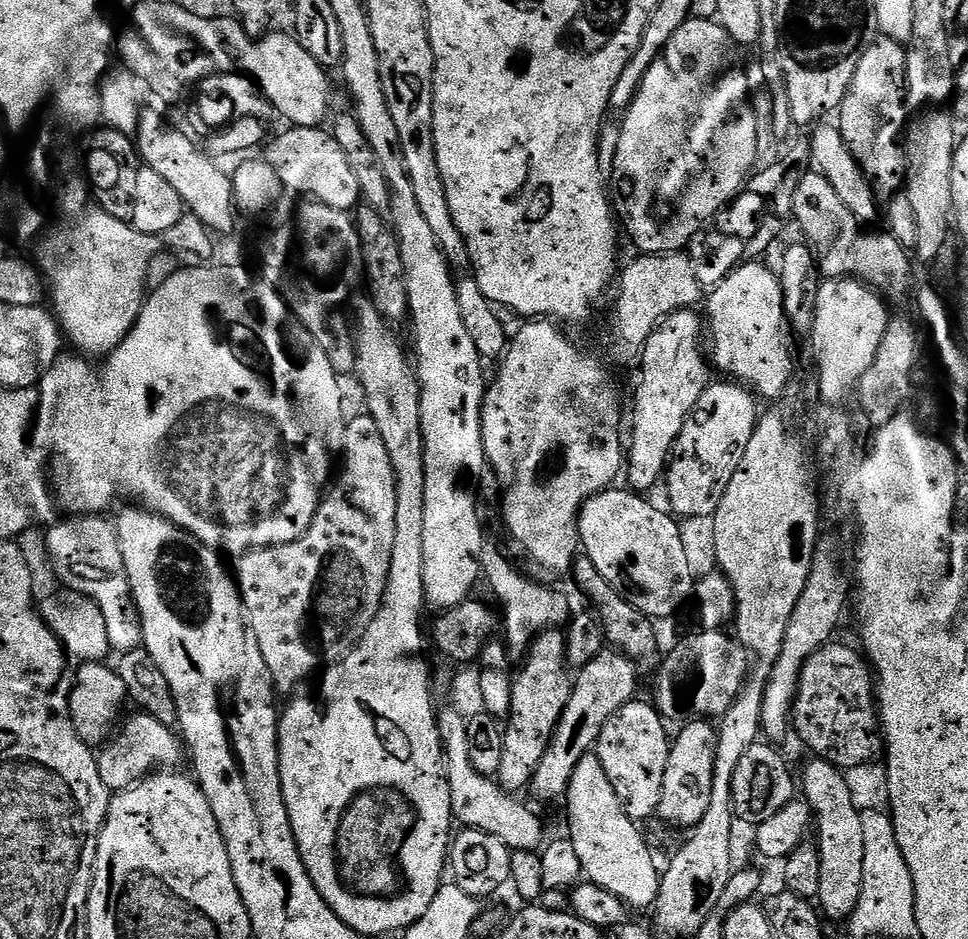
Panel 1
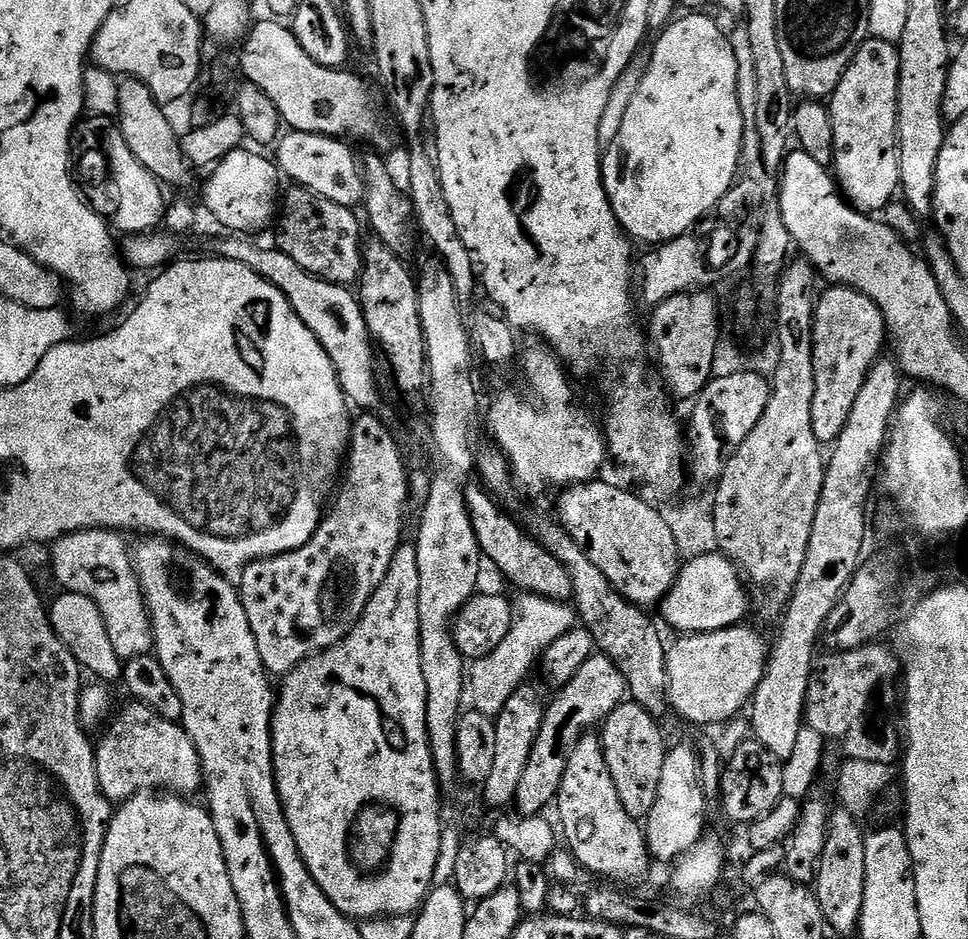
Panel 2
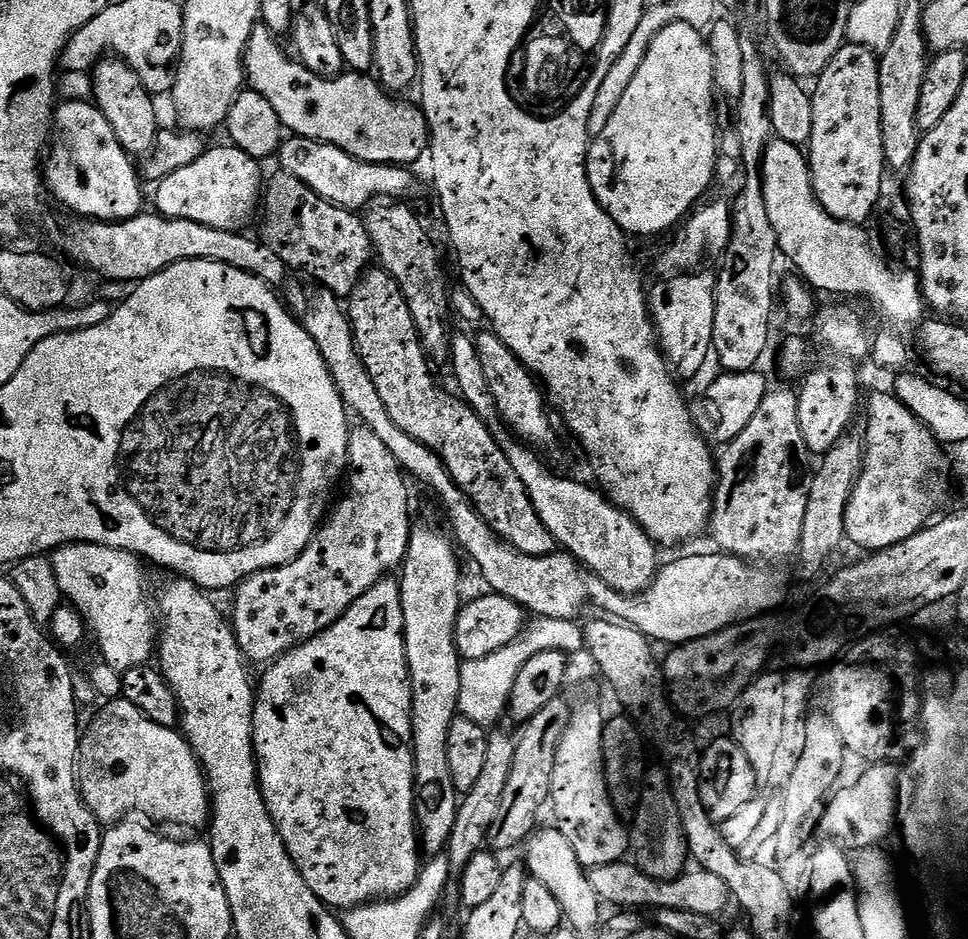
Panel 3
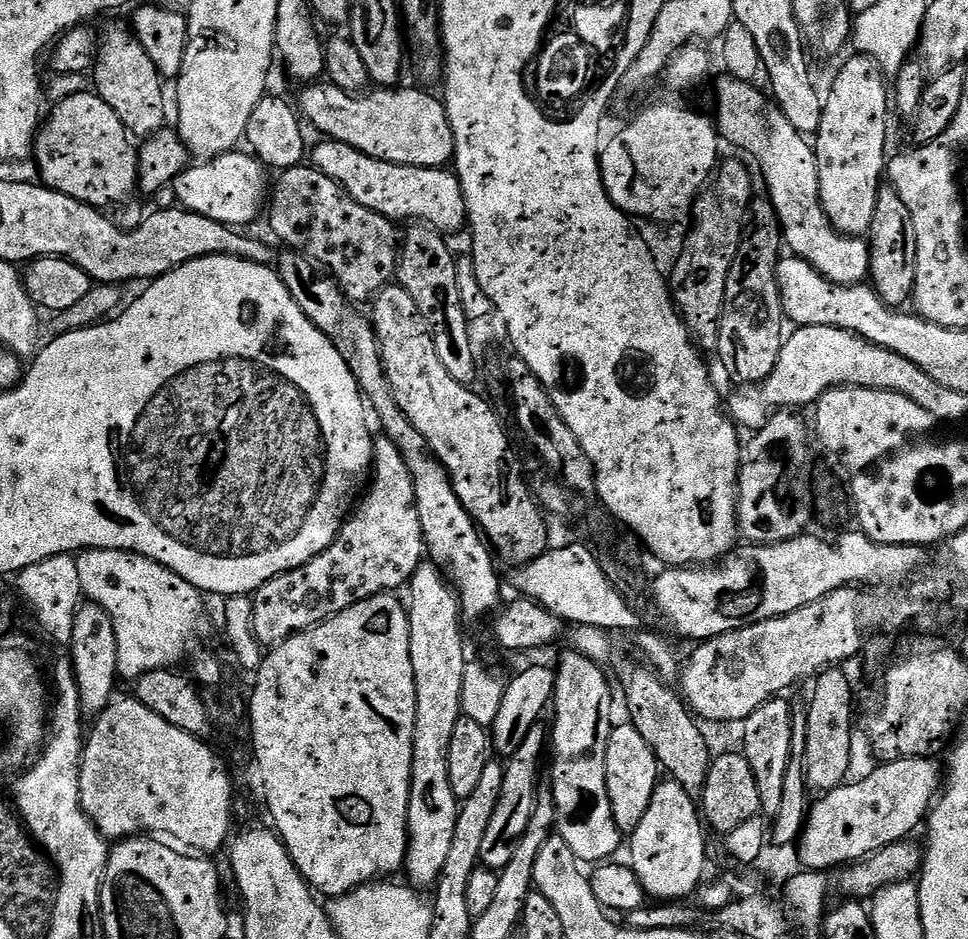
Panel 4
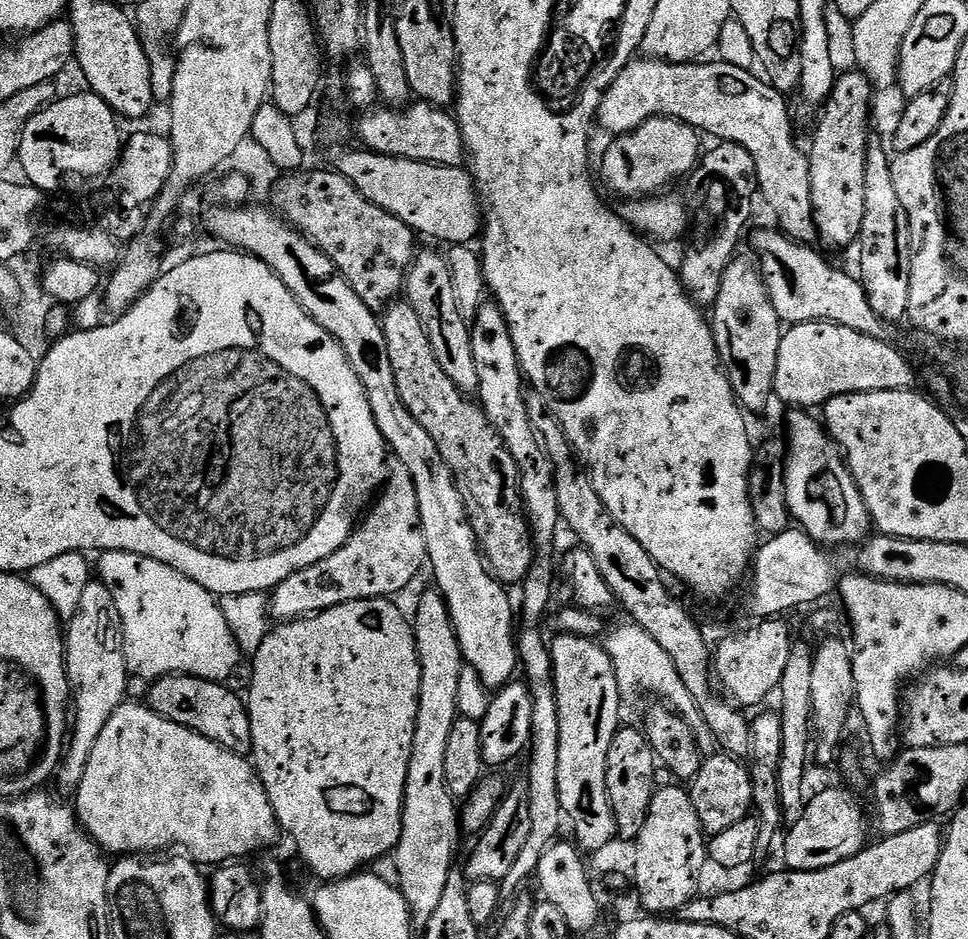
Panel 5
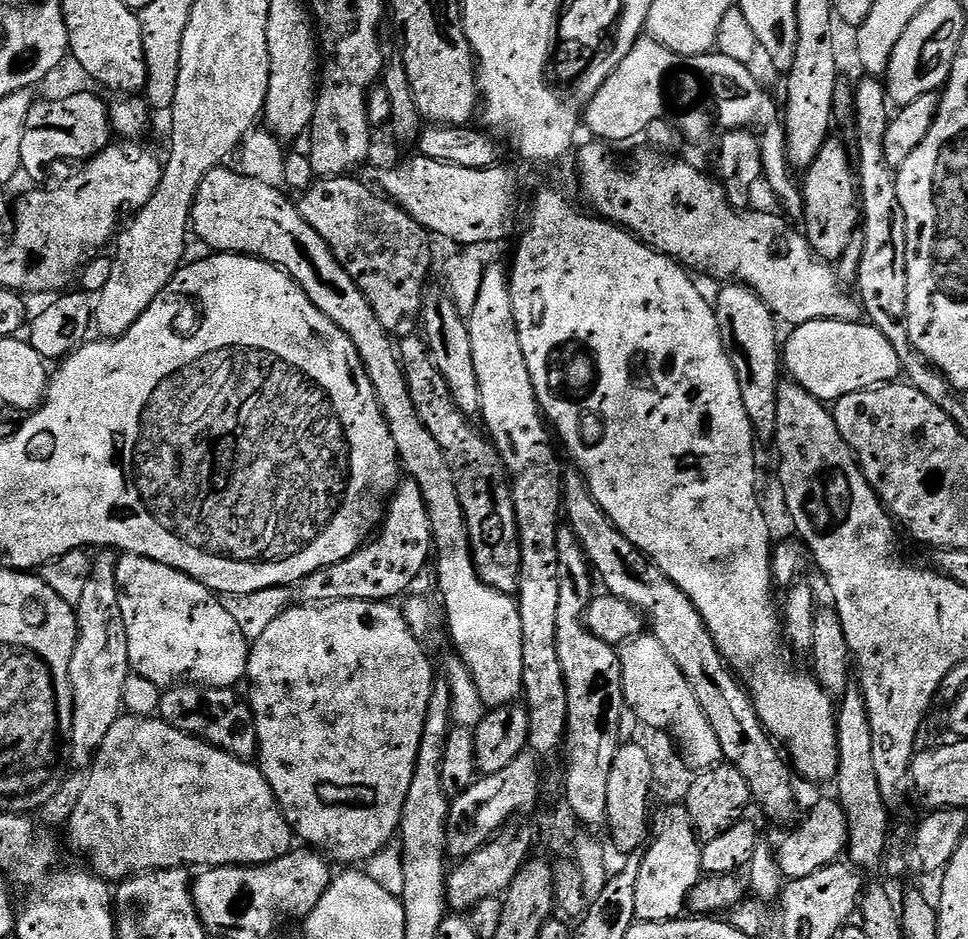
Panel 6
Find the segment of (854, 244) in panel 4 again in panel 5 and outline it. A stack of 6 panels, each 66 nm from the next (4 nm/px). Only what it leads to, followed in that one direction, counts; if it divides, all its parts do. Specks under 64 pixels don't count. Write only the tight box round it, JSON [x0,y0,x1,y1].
[598,58,818,245]

